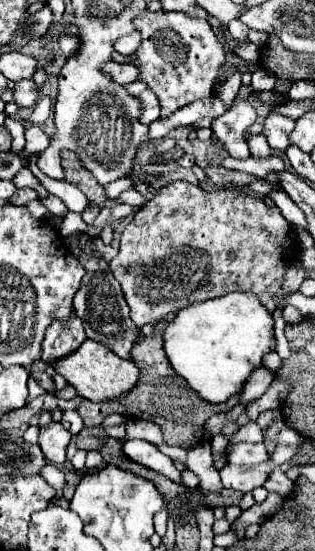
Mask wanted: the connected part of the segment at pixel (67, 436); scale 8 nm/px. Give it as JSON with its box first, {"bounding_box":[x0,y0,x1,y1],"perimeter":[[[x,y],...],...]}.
{"bounding_box":[39,423,71,465],"perimeter":[[[49,423],[39,431],[39,447],[45,459],[53,465],[65,463],[65,451],[69,441],[71,441],[71,433],[63,429],[61,423]]]}

